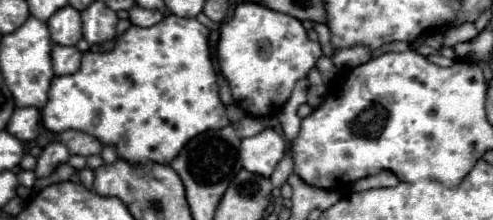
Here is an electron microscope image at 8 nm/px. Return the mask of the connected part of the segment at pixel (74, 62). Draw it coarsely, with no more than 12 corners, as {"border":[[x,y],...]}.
{"border":[[53,45],[53,73],[71,75],[81,65],[77,47]]}

